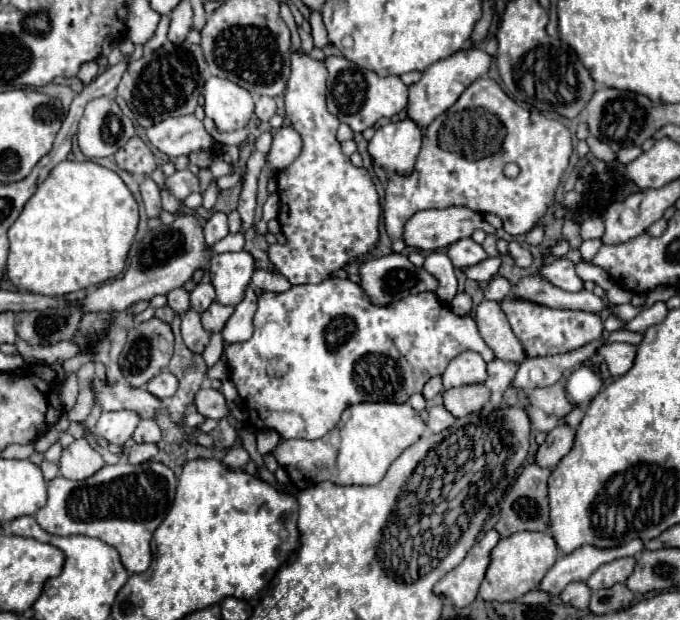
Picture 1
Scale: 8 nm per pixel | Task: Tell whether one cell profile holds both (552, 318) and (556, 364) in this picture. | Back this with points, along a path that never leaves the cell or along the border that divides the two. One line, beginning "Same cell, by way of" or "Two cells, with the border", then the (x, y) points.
Two cells, with the border (526, 357), (548, 357), (570, 353), (602, 338)

